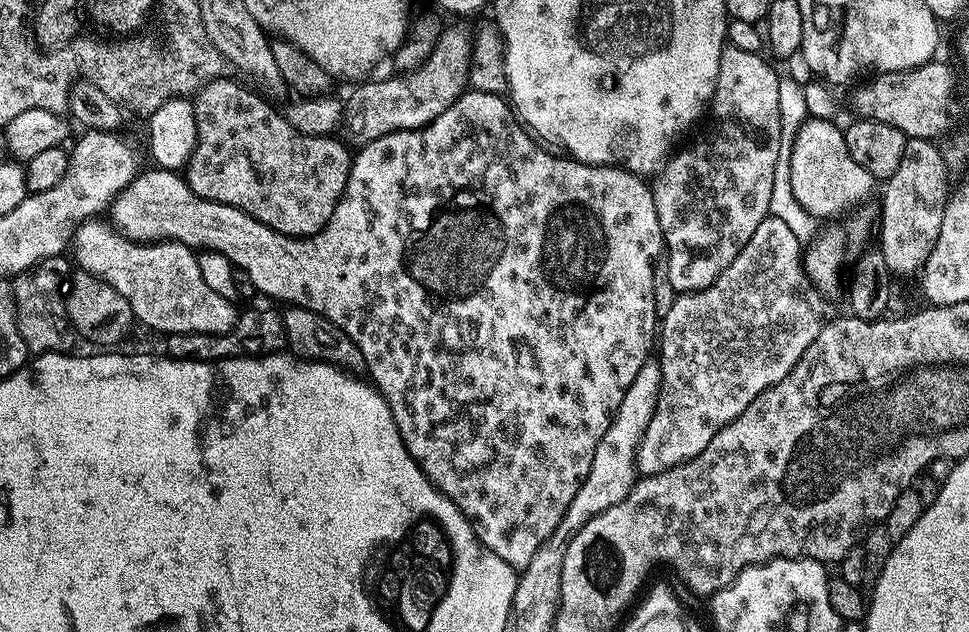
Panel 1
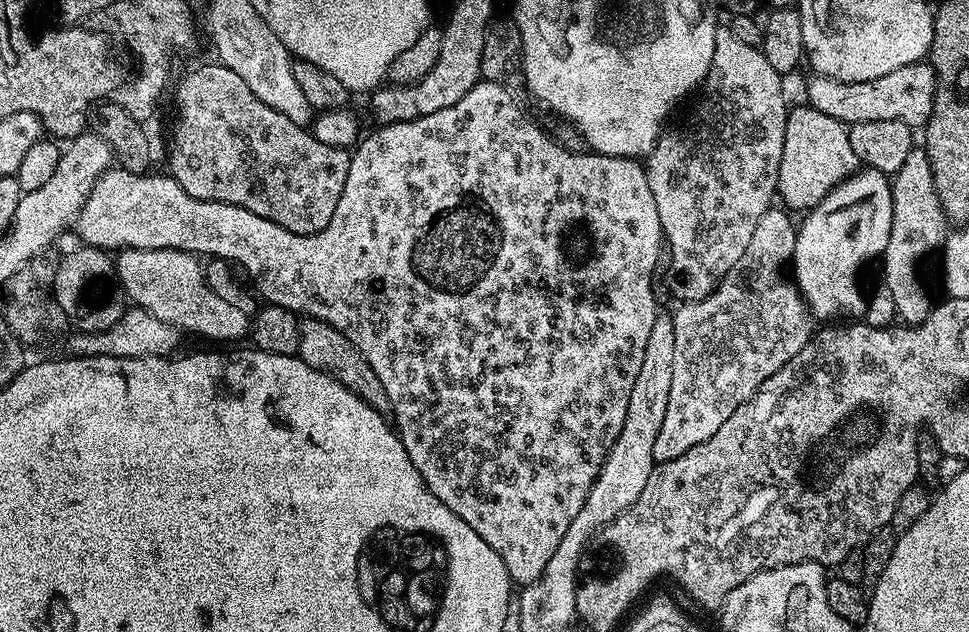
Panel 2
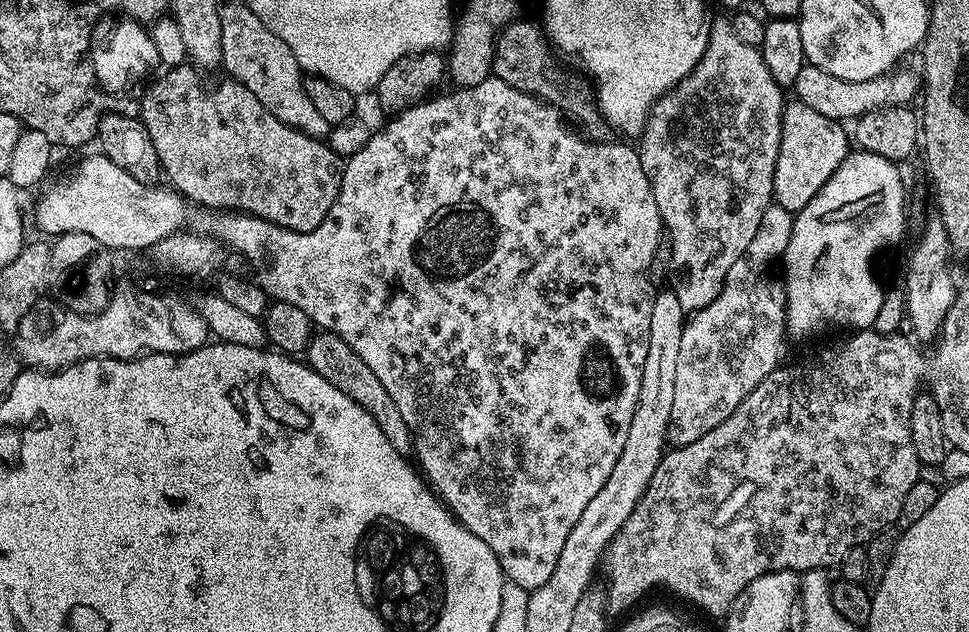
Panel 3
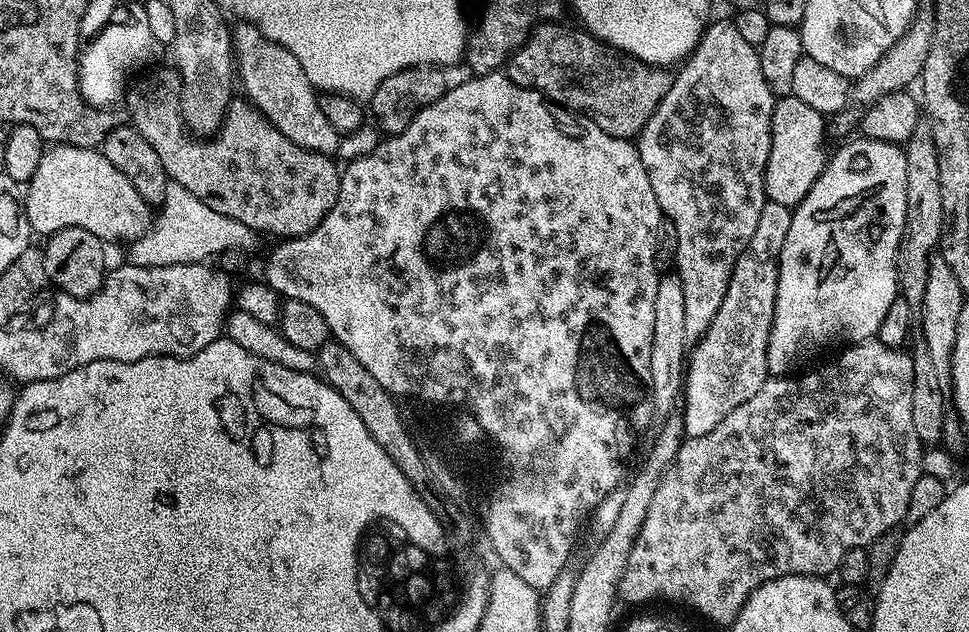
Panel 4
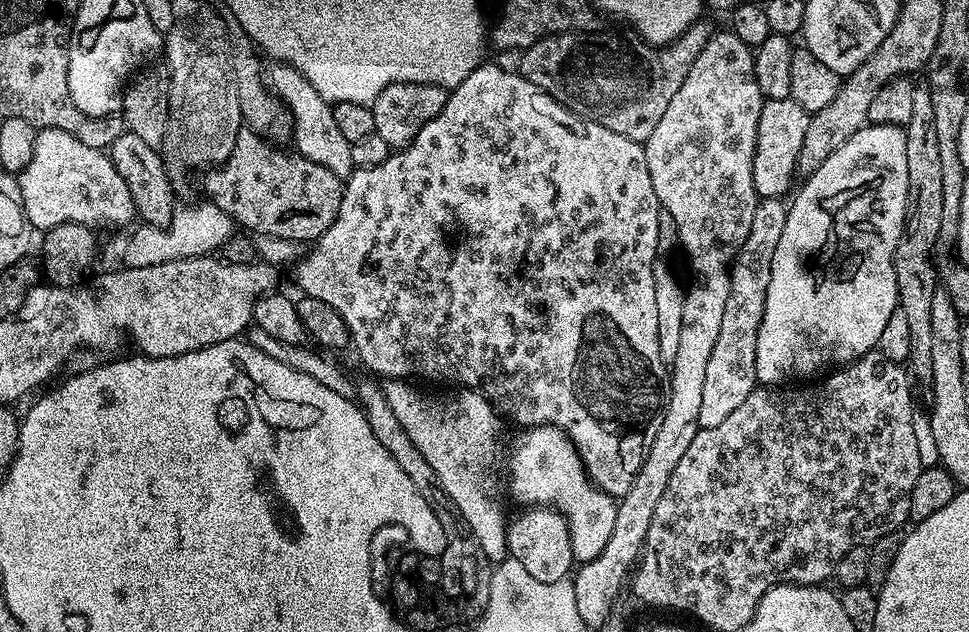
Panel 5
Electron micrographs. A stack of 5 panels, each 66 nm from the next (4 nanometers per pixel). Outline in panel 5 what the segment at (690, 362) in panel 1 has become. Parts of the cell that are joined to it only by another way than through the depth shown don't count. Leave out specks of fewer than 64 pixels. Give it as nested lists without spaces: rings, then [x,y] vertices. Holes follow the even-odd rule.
[[[765,196],[757,202],[754,210],[754,222],[751,223],[749,236],[745,244],[735,256],[732,263],[730,282],[730,298],[726,298],[726,314],[722,316],[722,330],[718,332],[718,342],[714,342],[714,351],[710,354],[710,362],[706,362],[706,382],[702,386],[702,410],[700,411],[700,428],[718,426],[718,422],[730,418],[756,387],[756,347],[758,346],[758,326],[762,326],[762,314],[766,310],[766,290],[770,286],[770,270],[774,262],[774,250],[778,250],[778,242],[782,239],[782,230],[786,226],[788,204],[779,196]]]

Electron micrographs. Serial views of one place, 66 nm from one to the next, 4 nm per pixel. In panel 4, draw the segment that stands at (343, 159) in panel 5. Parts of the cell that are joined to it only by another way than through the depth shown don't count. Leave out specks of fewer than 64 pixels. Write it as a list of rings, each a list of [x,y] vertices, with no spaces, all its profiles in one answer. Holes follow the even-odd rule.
[[[247,22],[237,23],[232,28],[232,50],[234,53],[234,68],[238,80],[244,83],[243,95],[270,123],[286,138],[298,142],[300,146],[324,156],[332,156],[340,145],[340,132],[330,126],[326,114],[322,114],[318,90],[306,78],[306,70],[302,70],[302,62],[290,54],[278,42],[266,38],[262,30]]]

